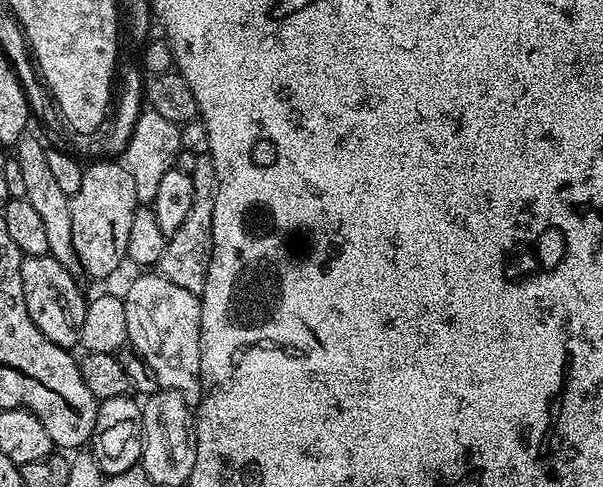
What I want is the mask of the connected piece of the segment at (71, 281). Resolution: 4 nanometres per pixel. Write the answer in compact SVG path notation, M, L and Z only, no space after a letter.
M52 255L22 257L20 282L24 286L24 306L28 306L28 318L32 318L32 326L36 326L36 330L40 330L48 342L56 342L56 346L67 350L79 347L80 326L84 326L88 303L88 296L82 293L78 278L56 262Z

